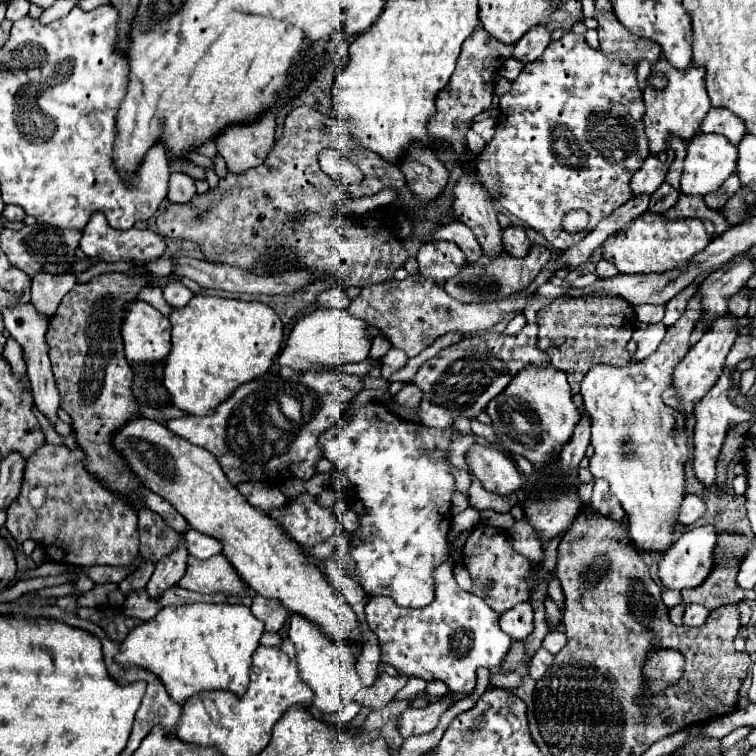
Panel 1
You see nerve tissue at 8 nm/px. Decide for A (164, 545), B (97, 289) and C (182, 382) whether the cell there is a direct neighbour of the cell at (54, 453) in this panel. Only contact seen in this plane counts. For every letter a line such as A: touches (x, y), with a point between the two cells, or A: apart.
A: touches (139, 535)
B: touches (104, 481)
C: apart

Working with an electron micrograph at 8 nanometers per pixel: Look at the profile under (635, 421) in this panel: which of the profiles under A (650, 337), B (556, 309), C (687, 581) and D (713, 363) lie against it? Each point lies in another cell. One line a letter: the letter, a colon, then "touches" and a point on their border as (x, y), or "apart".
A: touches (652, 351)
B: touches (599, 364)
C: touches (669, 546)
D: touches (677, 364)

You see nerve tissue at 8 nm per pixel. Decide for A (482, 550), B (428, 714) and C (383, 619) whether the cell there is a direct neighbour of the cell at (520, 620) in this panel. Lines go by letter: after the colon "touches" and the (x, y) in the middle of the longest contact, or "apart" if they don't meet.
A: touches (513, 606)
B: apart
C: touches (503, 630)

